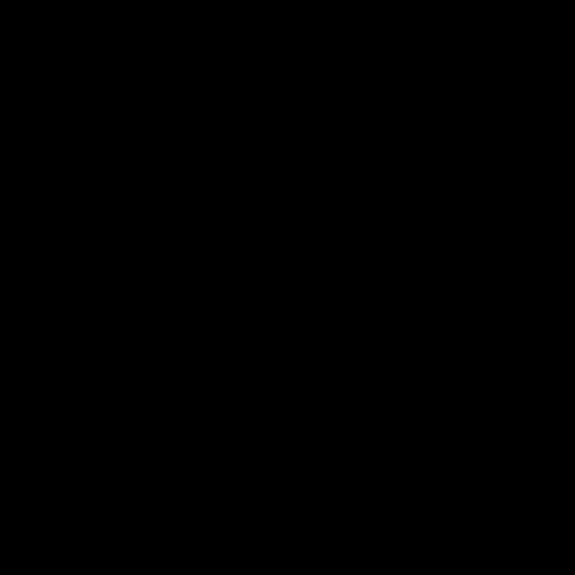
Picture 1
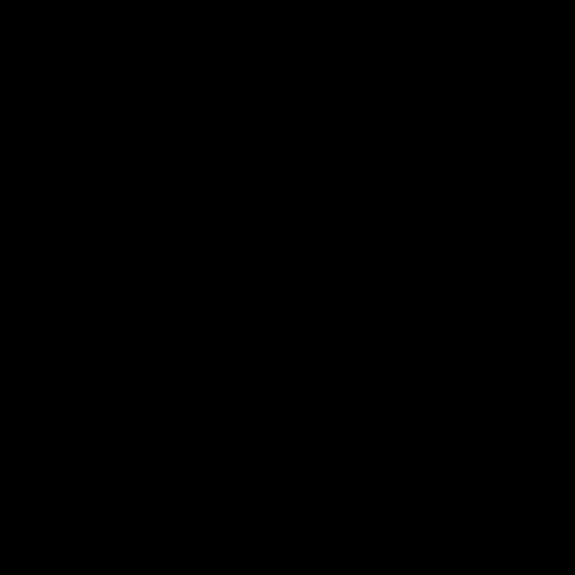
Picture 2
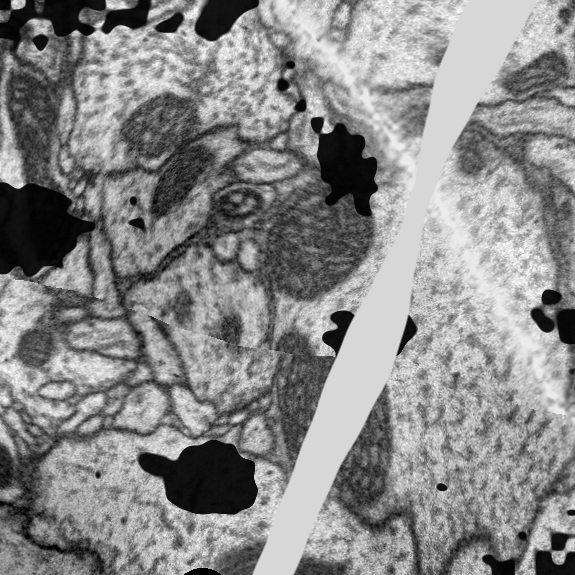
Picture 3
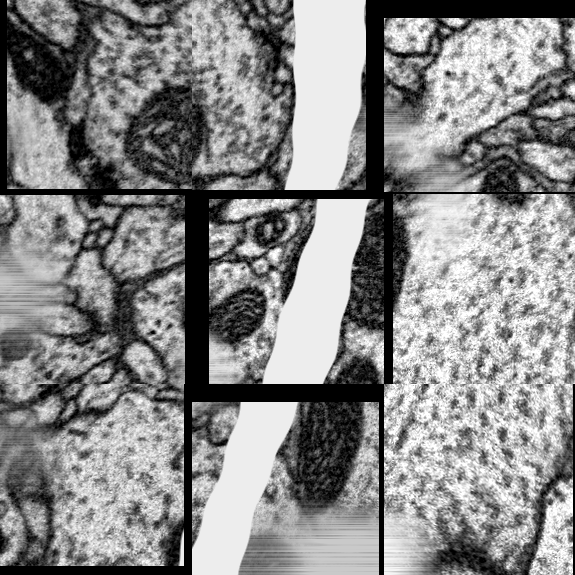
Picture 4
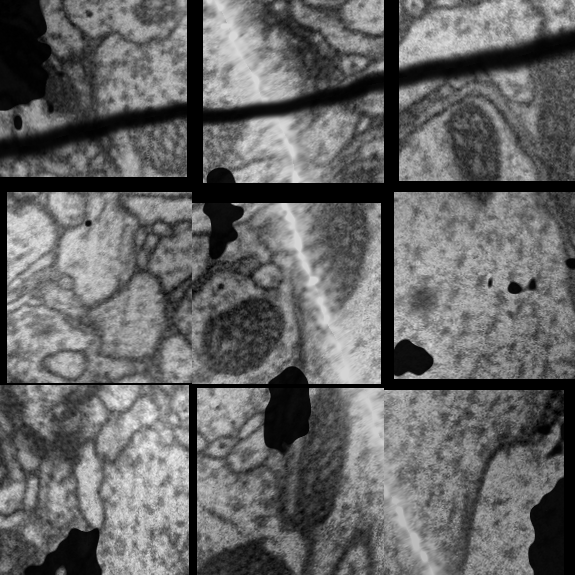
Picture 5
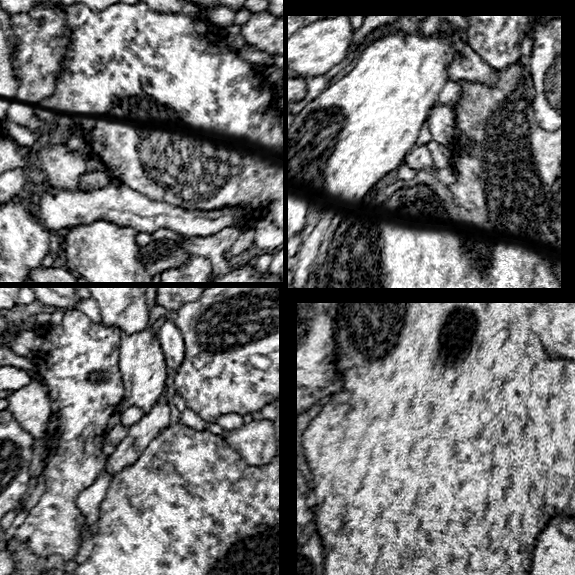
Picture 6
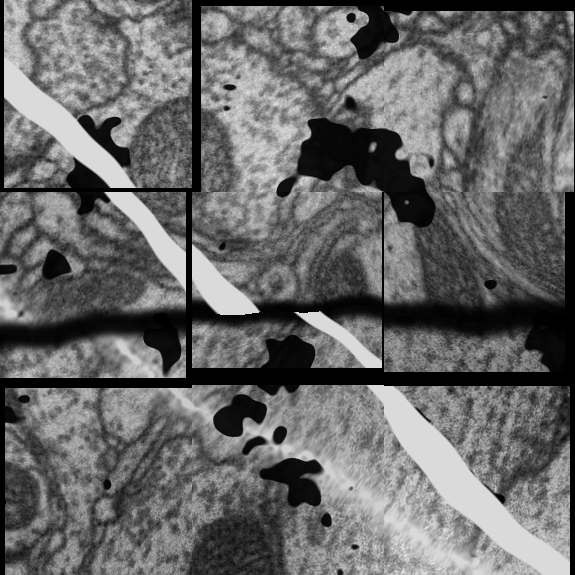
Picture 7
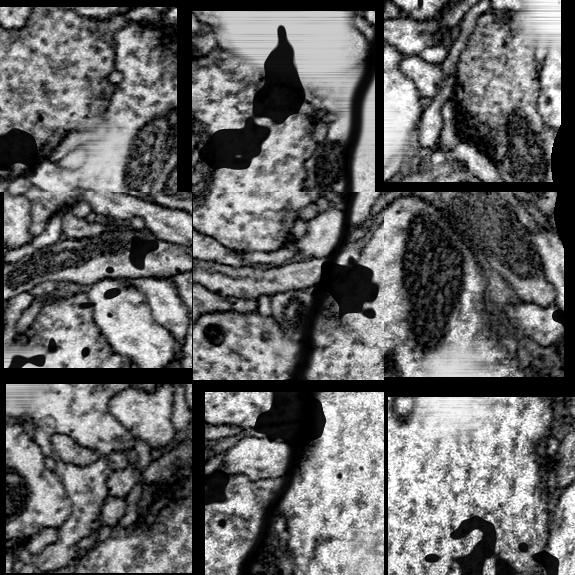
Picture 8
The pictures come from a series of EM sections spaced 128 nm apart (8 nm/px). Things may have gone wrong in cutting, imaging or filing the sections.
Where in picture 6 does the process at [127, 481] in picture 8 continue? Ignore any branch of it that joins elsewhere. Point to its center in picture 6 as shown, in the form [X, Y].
[137, 438]

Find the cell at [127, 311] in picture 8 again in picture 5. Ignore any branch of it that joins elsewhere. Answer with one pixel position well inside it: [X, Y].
[100, 250]

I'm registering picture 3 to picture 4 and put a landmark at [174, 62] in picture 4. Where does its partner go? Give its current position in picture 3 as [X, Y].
[165, 60]

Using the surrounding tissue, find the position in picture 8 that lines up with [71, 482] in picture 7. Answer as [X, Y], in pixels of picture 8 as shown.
[69, 473]

